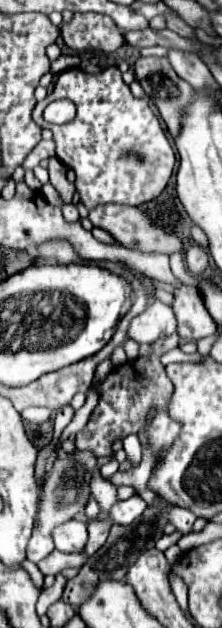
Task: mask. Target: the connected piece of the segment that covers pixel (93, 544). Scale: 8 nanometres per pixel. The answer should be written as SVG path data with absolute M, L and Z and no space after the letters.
M92 520L88 524L88 542L84 546L84 556L92 556L96 550L100 550L100 546L106 542L108 538L108 530L110 530L112 522L100 522L100 520Z

